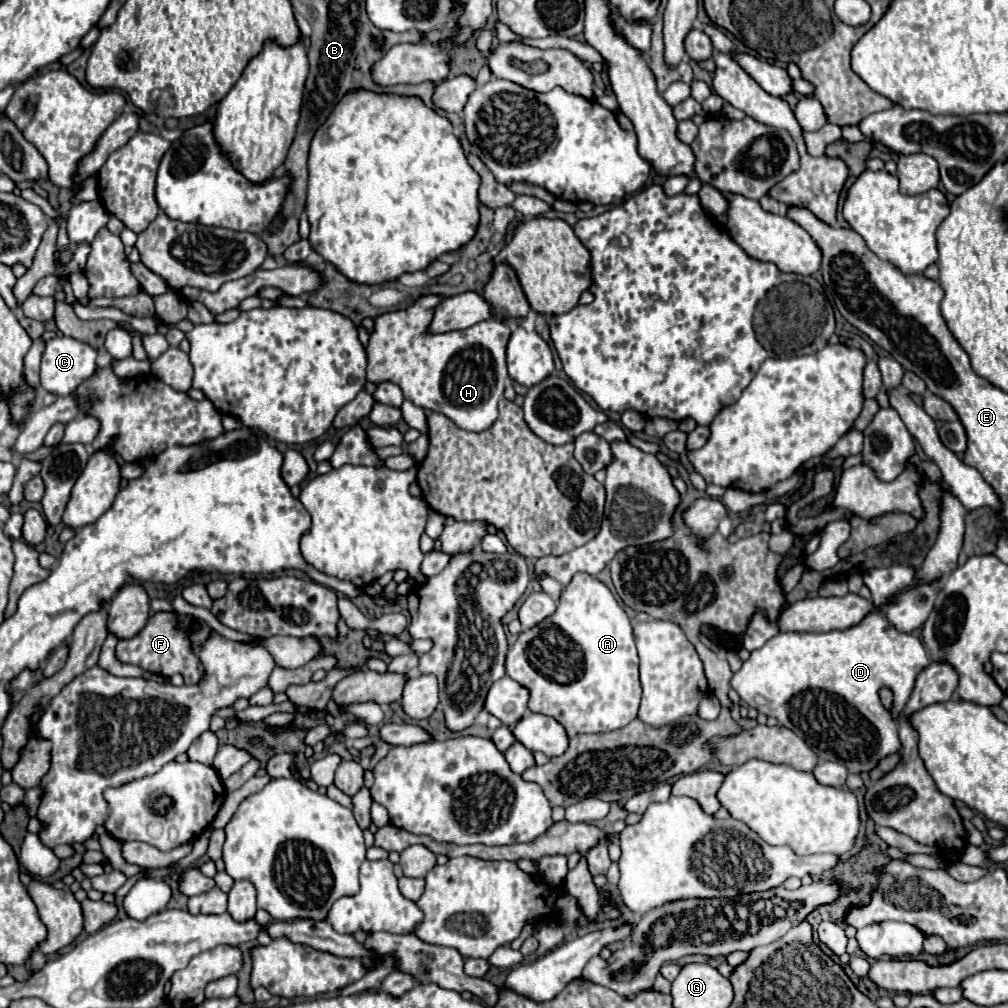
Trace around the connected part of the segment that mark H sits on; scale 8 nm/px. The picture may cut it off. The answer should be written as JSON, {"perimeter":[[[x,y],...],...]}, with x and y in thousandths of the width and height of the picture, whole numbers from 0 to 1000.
{"perimeter":[[[419,294],[411,304],[403,308],[393,308],[379,312],[373,317],[371,329],[367,333],[363,351],[365,365],[363,377],[369,381],[377,381],[379,377],[387,377],[397,383],[403,397],[411,399],[421,407],[431,407],[444,413],[454,425],[464,429],[480,429],[494,415],[494,397],[500,391],[500,381],[504,375],[502,369],[502,341],[506,335],[506,323],[498,321],[498,317],[480,317],[462,327],[442,329],[442,331],[425,331],[425,321],[429,317],[431,306],[438,296],[435,294]]]}

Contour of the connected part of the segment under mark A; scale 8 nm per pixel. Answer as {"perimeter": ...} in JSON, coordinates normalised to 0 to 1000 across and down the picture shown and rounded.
{"perimeter":[[[571,569],[560,583],[546,615],[518,625],[502,651],[502,667],[526,683],[524,702],[552,712],[565,732],[625,718],[637,690],[625,613],[599,579],[581,569]]]}

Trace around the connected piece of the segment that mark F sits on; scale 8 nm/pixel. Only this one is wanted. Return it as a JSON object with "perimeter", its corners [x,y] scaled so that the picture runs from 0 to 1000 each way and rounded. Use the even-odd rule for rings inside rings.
{"perimeter":[[[157,607],[157,611],[151,611],[147,619],[141,623],[141,627],[129,635],[119,635],[115,641],[115,651],[119,657],[139,661],[143,665],[161,669],[161,671],[171,671],[179,667],[183,671],[185,679],[194,679],[200,669],[198,669],[198,655],[188,643],[188,635],[185,627],[177,623],[177,609],[173,607]]]}

